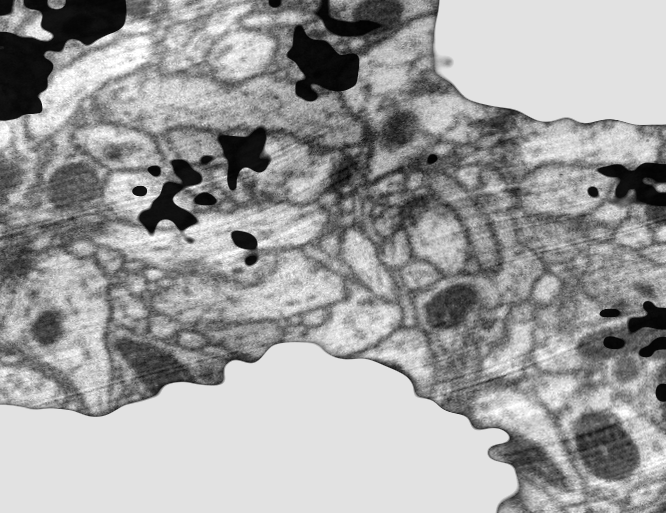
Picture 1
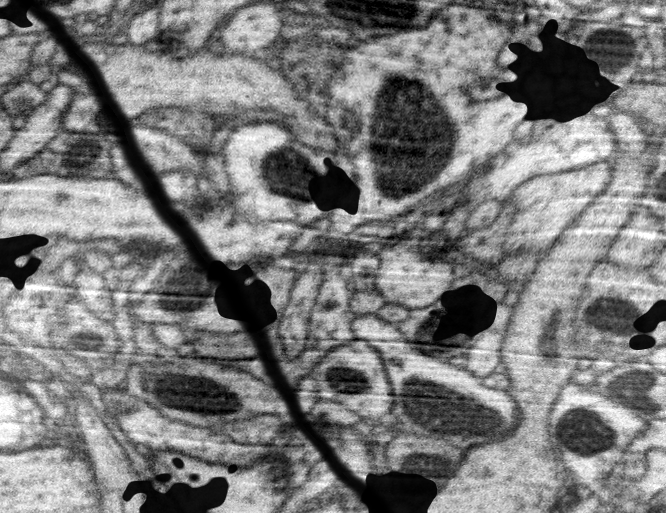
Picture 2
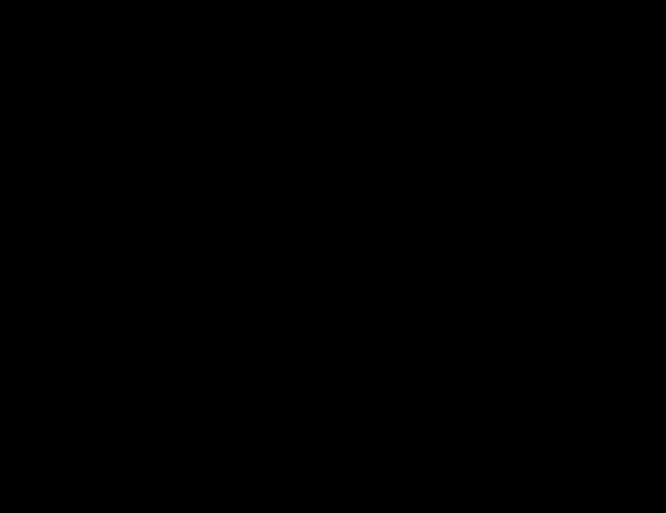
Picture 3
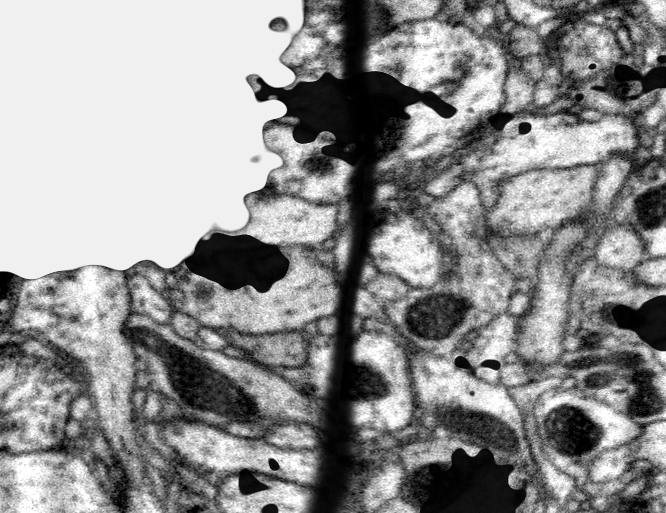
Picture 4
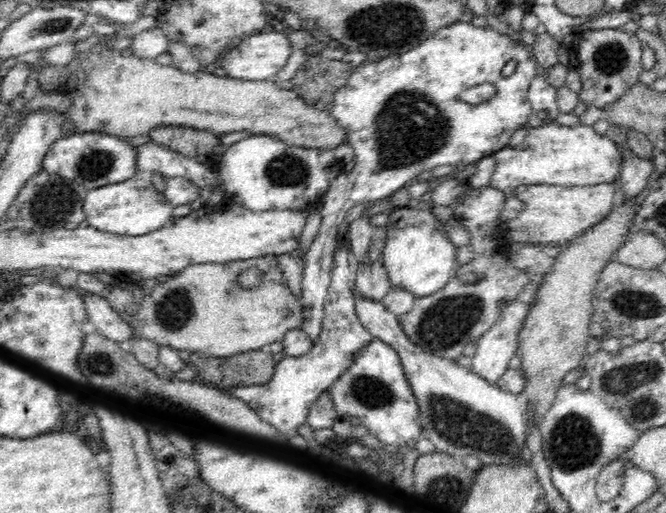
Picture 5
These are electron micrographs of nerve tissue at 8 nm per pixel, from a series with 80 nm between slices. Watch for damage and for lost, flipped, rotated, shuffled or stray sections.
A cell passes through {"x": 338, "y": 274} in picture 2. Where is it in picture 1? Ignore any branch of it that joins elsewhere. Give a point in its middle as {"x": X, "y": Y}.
{"x": 360, "y": 322}

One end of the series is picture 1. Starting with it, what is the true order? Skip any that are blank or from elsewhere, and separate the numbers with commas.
1, 4, 5, 2

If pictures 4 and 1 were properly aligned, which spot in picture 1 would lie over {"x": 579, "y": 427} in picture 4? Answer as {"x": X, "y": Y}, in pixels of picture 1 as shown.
{"x": 615, "y": 442}

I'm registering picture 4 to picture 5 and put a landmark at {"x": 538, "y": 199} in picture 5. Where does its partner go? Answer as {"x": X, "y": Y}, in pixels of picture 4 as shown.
{"x": 511, "y": 190}

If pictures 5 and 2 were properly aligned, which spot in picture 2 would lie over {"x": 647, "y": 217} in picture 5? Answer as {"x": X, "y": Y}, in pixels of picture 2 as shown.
{"x": 647, "y": 193}

